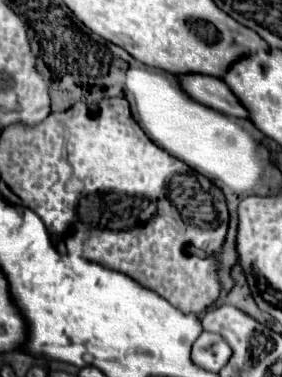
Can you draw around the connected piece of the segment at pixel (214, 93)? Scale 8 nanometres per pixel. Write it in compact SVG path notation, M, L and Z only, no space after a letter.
M179 76L179 80L193 100L199 100L201 104L207 104L227 116L249 120L247 108L237 100L223 80L211 80L211 76Z

